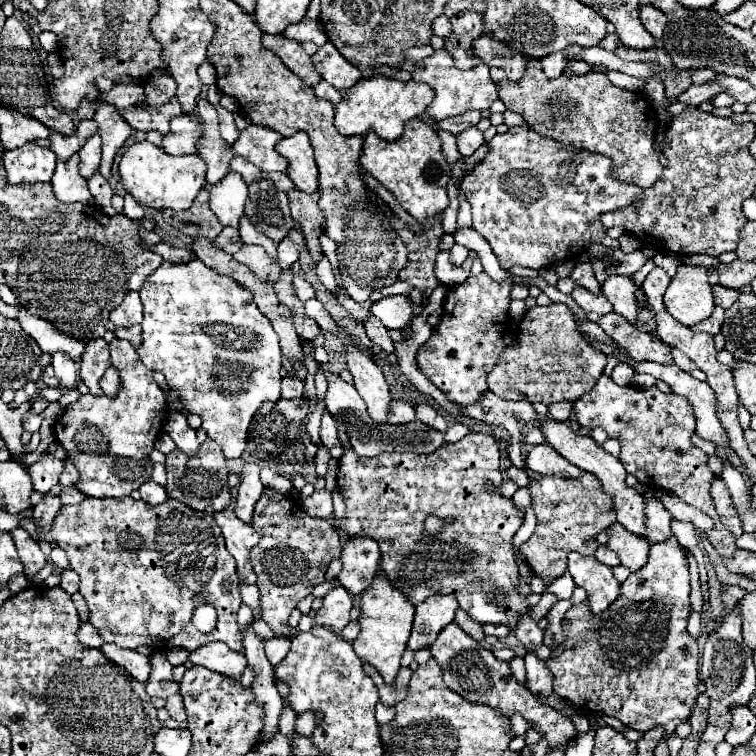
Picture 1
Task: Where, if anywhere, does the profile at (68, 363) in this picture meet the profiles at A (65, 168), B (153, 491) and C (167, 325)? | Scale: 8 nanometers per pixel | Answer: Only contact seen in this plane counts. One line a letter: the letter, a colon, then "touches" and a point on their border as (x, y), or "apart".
A: apart
B: apart
C: apart

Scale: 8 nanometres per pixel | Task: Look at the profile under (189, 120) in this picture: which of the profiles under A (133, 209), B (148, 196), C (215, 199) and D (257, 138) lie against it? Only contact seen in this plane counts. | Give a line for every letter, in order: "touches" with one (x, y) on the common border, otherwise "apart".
A: apart
B: touches (176, 155)
C: apart
D: apart

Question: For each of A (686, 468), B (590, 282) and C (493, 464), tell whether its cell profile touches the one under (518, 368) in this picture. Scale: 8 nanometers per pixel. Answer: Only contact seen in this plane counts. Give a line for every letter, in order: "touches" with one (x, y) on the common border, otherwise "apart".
A: touches (590, 390)
B: apart
C: apart

